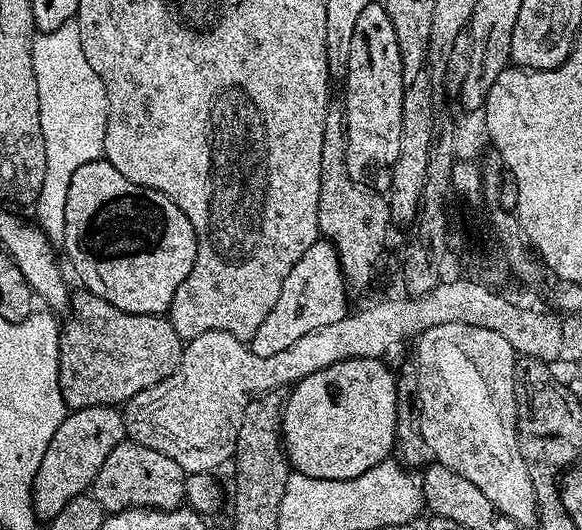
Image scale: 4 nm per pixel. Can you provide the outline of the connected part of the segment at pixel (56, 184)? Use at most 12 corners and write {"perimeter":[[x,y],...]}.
{"perimeter":[[77,26],[32,65],[46,172],[37,226],[64,237],[72,173],[103,158],[106,90]]}

